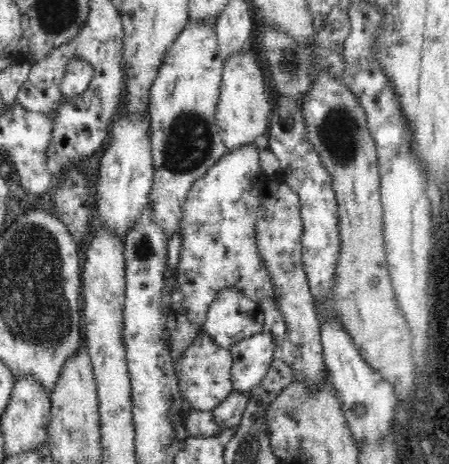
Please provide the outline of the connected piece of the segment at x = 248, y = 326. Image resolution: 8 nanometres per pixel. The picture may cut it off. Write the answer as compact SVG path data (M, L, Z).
M237 289L221 290L209 304L209 312L202 324L202 332L209 334L215 344L227 349L264 329L261 308Z

